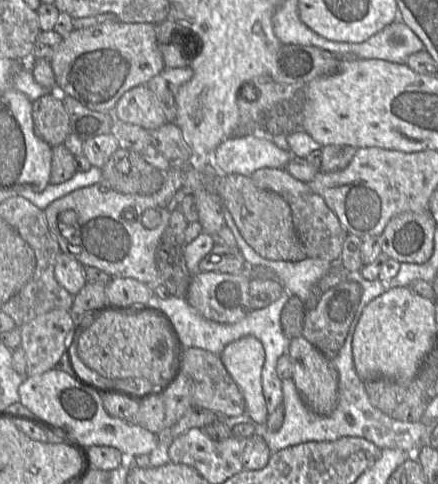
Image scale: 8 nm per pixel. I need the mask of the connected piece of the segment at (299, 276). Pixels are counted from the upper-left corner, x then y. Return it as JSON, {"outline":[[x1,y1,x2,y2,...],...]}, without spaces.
{"outline":[[222,204,226,225,233,233,239,250,249,266,263,266,275,272,290,296,296,296,304,303,310,299,312,288,335,263,307,257,302,261,275,261,261,257,243,238,231,213]]}

